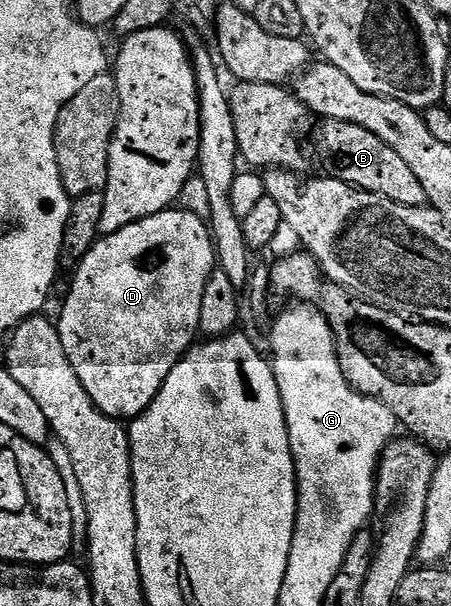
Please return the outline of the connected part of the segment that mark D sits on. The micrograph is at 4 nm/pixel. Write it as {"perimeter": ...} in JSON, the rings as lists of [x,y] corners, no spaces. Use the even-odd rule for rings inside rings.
{"perimeter":[[[178,209],[161,210],[158,214],[120,228],[120,232],[112,232],[99,237],[98,241],[94,243],[94,247],[82,257],[81,262],[73,271],[74,279],[70,282],[70,291],[66,294],[62,315],[56,318],[60,340],[64,344],[64,352],[72,364],[72,368],[76,368],[76,376],[80,376],[80,384],[84,384],[84,392],[88,392],[88,396],[92,396],[92,404],[96,404],[96,408],[100,408],[100,412],[104,412],[109,418],[133,420],[140,417],[154,403],[164,380],[168,380],[172,368],[176,368],[178,361],[195,345],[194,337],[199,337],[200,334],[198,325],[200,324],[200,304],[204,300],[204,284],[208,284],[210,273],[216,268],[214,239],[207,219],[203,215],[201,218],[200,215],[193,214],[190,210]]]}

